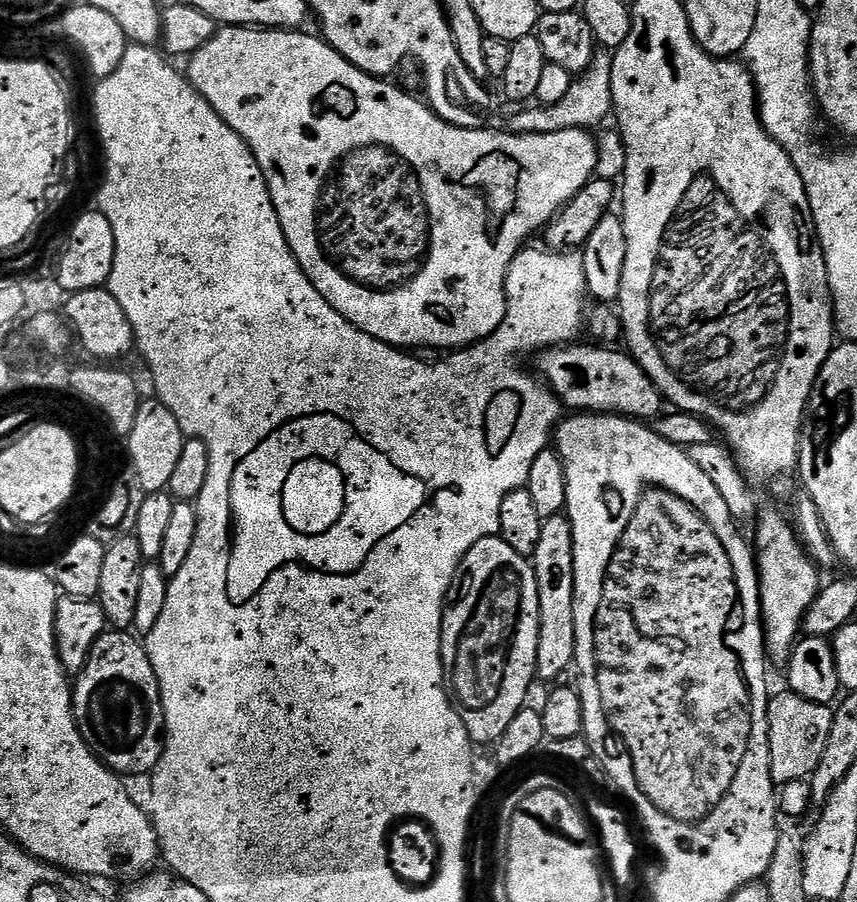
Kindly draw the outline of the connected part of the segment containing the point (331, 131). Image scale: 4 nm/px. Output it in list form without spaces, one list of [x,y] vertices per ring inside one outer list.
[[[255,26],[221,27],[212,40],[206,42],[206,46],[192,53],[187,61],[186,75],[198,94],[202,94],[220,115],[222,122],[226,122],[226,126],[230,126],[230,130],[238,133],[246,146],[250,146],[266,178],[282,234],[286,234],[286,242],[298,266],[302,266],[306,278],[310,278],[314,290],[318,290],[318,294],[322,294],[322,298],[326,298],[326,302],[330,302],[330,306],[334,306],[342,318],[358,326],[358,330],[401,350],[459,350],[488,339],[506,318],[506,274],[510,270],[510,262],[531,241],[528,239],[536,231],[537,235],[547,228],[587,186],[588,181],[597,175],[596,140],[591,136],[593,133],[578,128],[550,134],[510,134],[489,126],[459,128],[447,124],[423,99],[415,100],[410,93],[388,84],[392,82],[387,79],[363,72],[342,58],[342,54],[338,54],[338,50],[334,50],[319,35],[311,36],[304,31],[259,29]]]

